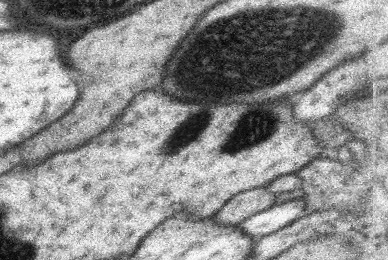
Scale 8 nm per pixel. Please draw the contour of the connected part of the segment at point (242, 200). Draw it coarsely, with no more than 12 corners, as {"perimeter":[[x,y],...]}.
{"perimeter":[[267,185],[229,198],[212,218],[235,226],[269,208],[274,197]]}

